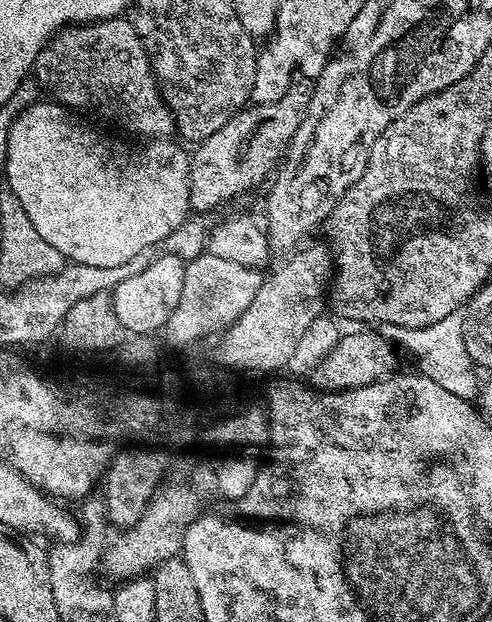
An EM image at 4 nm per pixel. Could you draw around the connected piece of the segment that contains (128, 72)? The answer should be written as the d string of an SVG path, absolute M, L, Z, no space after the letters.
M131 19L96 20L93 24L61 28L38 54L31 75L34 80L36 76L55 103L63 104L69 110L93 112L136 136L148 136L144 138L173 135L172 111L160 97L152 63Z

